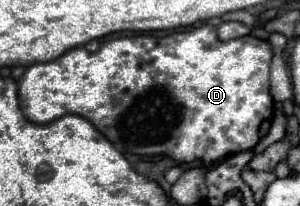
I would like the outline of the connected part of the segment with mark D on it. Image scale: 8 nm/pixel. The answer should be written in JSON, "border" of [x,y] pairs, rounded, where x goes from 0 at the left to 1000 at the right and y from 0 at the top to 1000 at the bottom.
{"border":[[[677,117],[637,146],[593,146],[577,160],[523,180],[500,160],[450,165],[430,184],[363,184],[337,214],[337,233],[323,252],[297,252],[277,223],[263,233],[237,233],[223,243],[210,272],[197,272],[177,301],[123,301],[103,311],[90,330],[90,350],[77,359],[77,379],[63,388],[63,485],[70,485],[70,534],[77,553],[117,592],[117,602],[157,602],[170,583],[190,583],[217,553],[257,553],[290,573],[330,641],[350,650],[350,670],[363,689],[383,699],[383,718],[397,738],[437,738],[457,757],[563,757],[583,796],[630,796],[643,777],[663,777],[677,816],[717,816],[723,796],[737,796],[763,748],[790,748],[790,738],[817,738],[817,728],[843,728],[850,699],[890,650],[897,612],[903,612],[903,563],[910,563],[910,476],[897,456],[897,301],[903,301],[903,223],[890,194],[850,184],[850,175],[810,175],[810,184],[783,184],[763,204],[743,204],[723,184],[717,126],[703,117]]]}

